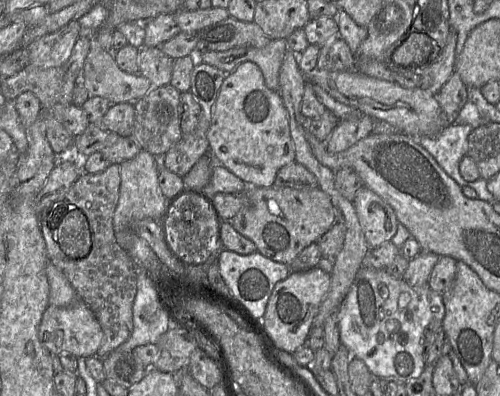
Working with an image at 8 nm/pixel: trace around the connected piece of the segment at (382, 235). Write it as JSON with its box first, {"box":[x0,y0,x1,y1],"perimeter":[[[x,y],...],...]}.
{"box":[352,186,399,248],"perimeter":[[[365,186],[360,188],[352,203],[368,246],[375,248],[391,242],[399,226],[393,209]]]}

